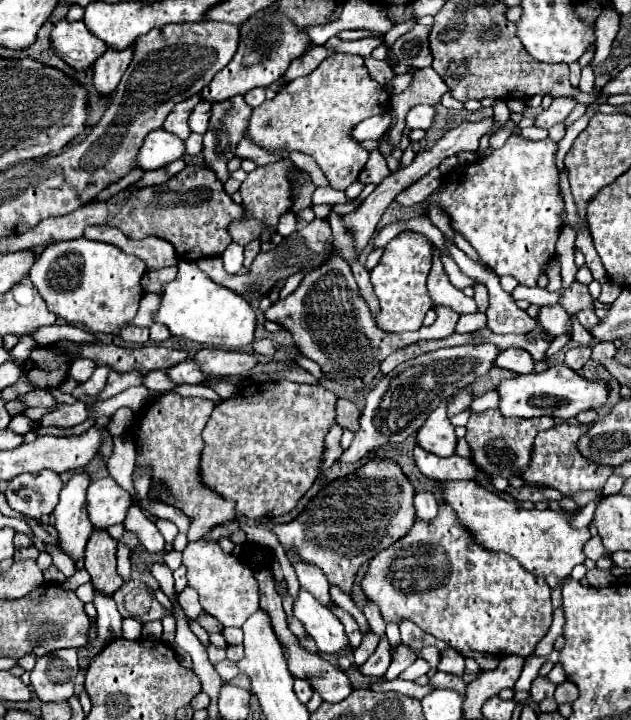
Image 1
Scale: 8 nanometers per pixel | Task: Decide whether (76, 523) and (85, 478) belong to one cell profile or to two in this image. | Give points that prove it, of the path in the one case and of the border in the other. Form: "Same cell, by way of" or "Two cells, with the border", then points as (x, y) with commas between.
Same cell, by way of (67, 521)

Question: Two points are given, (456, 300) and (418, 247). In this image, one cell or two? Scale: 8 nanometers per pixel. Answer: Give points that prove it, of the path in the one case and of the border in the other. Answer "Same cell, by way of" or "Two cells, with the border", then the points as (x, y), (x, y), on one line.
Two cells, with the border (433, 245), (433, 262), (431, 265), (430, 273), (428, 274), (426, 284), (428, 294), (430, 295), (433, 304), (433, 309)

